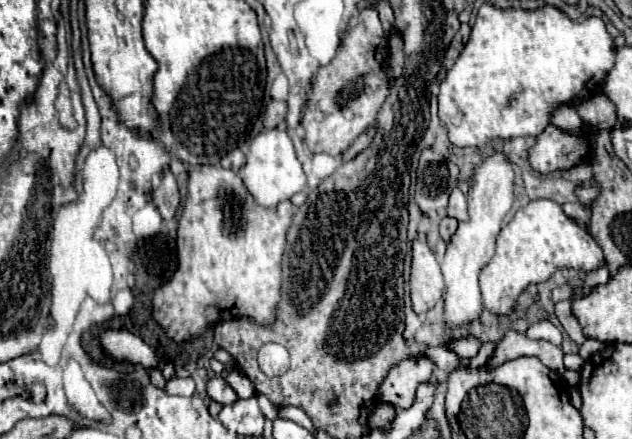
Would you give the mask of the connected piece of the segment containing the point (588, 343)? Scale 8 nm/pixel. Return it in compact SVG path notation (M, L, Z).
M586 339L584 345L580 347L580 357L586 361L588 357L592 357L594 353L598 353L598 351L604 349L604 347L606 347L606 343L602 343L602 341L598 341L598 339Z

